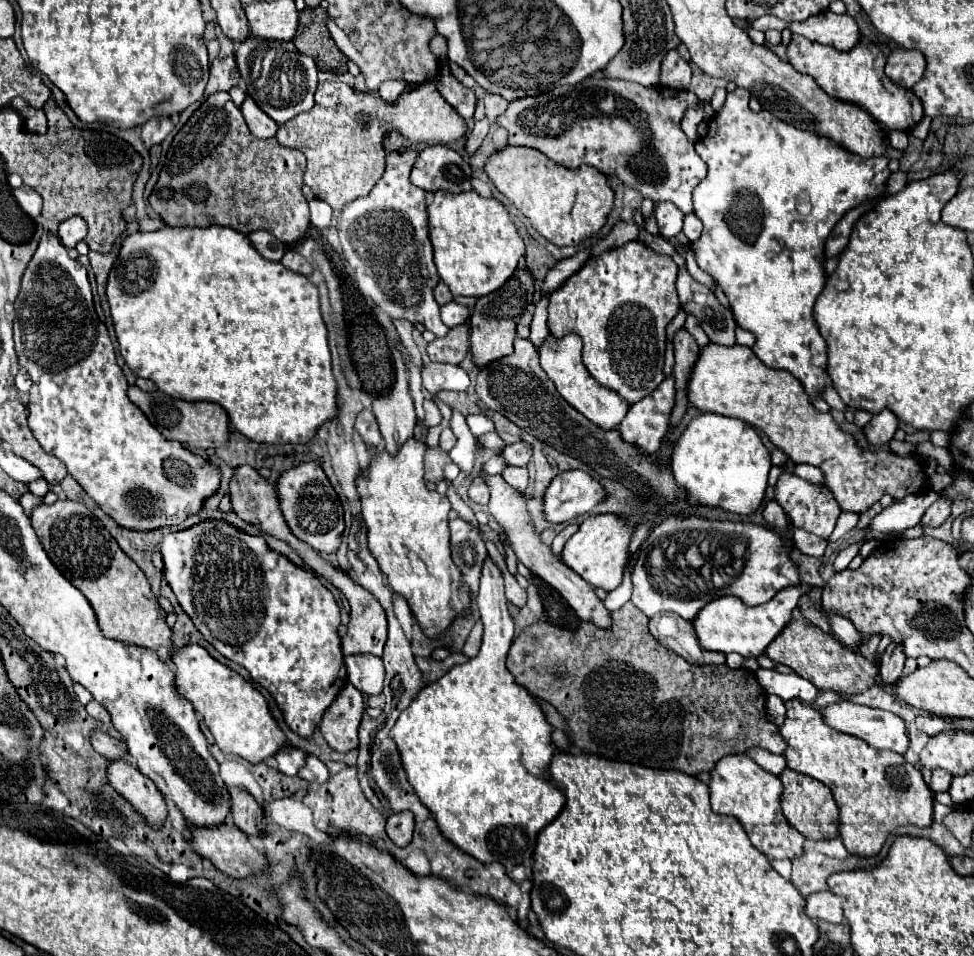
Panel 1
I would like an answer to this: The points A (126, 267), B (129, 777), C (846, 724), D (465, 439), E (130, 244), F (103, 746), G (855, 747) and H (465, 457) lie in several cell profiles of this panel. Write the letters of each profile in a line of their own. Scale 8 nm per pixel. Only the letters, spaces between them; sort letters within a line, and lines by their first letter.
A E
B
C
D H
F
G

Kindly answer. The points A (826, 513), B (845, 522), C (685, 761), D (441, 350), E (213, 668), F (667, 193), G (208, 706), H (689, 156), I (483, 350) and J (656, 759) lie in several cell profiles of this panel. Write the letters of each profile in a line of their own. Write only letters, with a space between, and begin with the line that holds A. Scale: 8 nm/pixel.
A
B
C J
D
E G
F H
I

